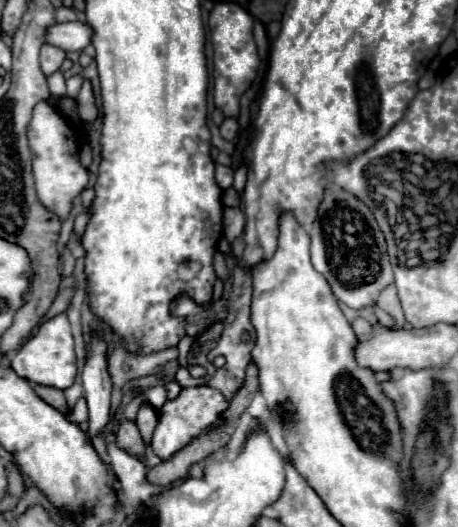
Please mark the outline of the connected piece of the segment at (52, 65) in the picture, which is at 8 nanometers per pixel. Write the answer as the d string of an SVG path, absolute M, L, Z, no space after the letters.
M44 44L42 50L40 50L40 66L42 66L42 72L46 76L54 74L60 68L60 64L64 62L64 58L66 58L66 52L62 48L52 46L52 44Z

